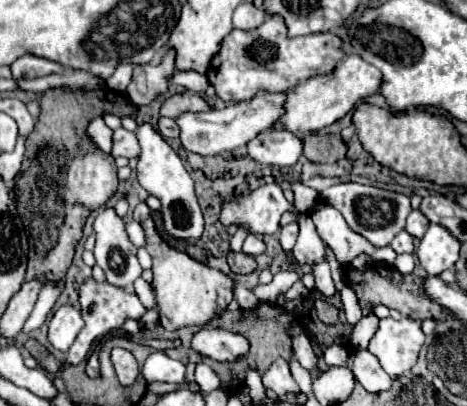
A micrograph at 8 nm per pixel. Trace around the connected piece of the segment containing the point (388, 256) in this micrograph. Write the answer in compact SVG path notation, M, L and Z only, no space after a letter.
M325 203L321 207L315 207L311 219L317 227L319 237L333 251L341 267L349 265L361 253L367 253L375 263L385 263L385 265L391 265L397 257L391 247L383 247L383 249L375 247L365 237L351 231L345 219L341 217L341 213Z

